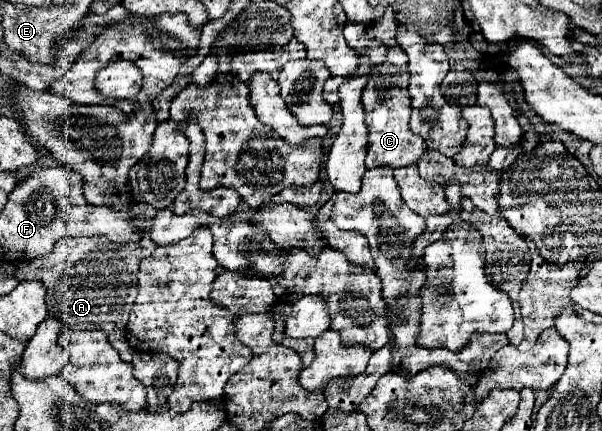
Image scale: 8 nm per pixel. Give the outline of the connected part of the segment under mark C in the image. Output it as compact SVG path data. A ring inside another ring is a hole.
M389 46L387 62L381 66L381 72L373 74L363 90L363 106L373 106L373 124L369 126L369 152L367 168L375 166L411 166L425 152L425 140L409 130L411 116L411 96L407 90L409 70L407 54L399 46Z

